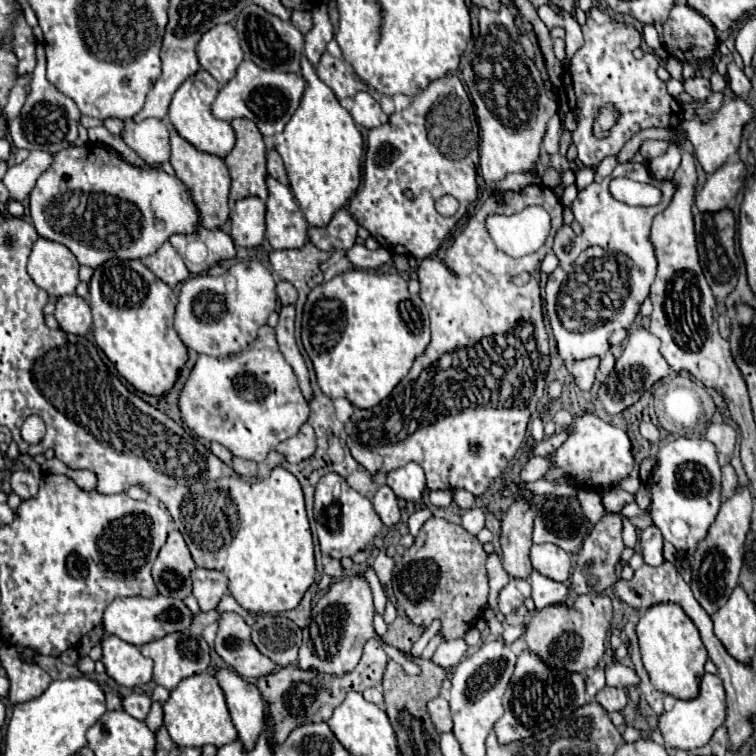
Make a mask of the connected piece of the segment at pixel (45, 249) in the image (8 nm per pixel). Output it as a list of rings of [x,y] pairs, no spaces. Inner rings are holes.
[[[38,238],[34,242],[28,260],[28,274],[50,296],[60,298],[64,294],[74,294],[80,282],[78,268],[80,264],[76,256],[64,244],[48,238]]]

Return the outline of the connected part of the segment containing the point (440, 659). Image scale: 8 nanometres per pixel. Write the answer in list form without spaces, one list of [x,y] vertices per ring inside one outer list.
[[[463,639],[443,641],[433,655],[433,662],[448,670],[458,665],[468,649]]]

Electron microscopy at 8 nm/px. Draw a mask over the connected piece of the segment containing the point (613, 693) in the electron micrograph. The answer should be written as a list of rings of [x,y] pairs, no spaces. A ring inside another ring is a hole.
[[[602,688],[598,694],[596,694],[596,700],[608,710],[608,712],[616,712],[616,710],[622,710],[628,702],[628,696],[626,696],[626,690],[622,688]]]

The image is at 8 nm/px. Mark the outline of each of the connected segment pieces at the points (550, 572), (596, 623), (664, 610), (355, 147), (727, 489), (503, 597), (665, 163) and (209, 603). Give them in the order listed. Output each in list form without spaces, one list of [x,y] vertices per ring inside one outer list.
[[[534,544],[530,552],[532,566],[546,578],[556,582],[568,582],[572,560],[570,554],[554,544]]]
[[[588,594],[578,596],[574,608],[542,608],[536,610],[526,622],[524,640],[526,648],[548,664],[550,668],[564,668],[568,672],[592,670],[604,656],[604,642],[612,620],[612,604],[608,596]]]
[[[660,602],[650,606],[636,624],[636,634],[640,640],[640,652],[644,668],[652,680],[652,684],[676,698],[692,698],[698,692],[700,678],[704,674],[704,664],[708,660],[708,652],[702,644],[700,632],[688,614],[674,602]]]
[[[304,58],[302,76],[306,88],[298,110],[286,128],[274,136],[274,148],[284,160],[294,198],[310,226],[326,228],[334,212],[352,198],[362,180],[362,134],[348,110],[344,110],[334,92],[318,78],[314,66]]]
[[[730,464],[722,466],[722,498],[730,498],[736,494],[738,482],[736,482],[736,472]]]
[[[510,580],[498,594],[498,610],[502,614],[510,614],[530,598],[530,582],[528,580]]]
[[[672,146],[672,148],[668,148],[668,152],[664,156],[658,156],[654,160],[650,160],[648,168],[650,168],[652,176],[656,180],[672,180],[674,172],[676,172],[676,168],[680,164],[680,154],[682,154],[680,148]]]
[[[194,568],[190,572],[194,590],[192,594],[198,600],[198,606],[202,612],[208,612],[218,606],[220,598],[228,590],[228,578],[220,570],[208,570],[208,568]]]

